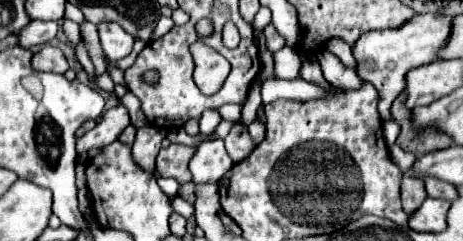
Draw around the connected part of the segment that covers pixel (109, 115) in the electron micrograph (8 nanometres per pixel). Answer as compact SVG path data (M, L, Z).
M118 103L116 107L104 111L104 115L100 117L100 121L96 123L96 127L88 133L84 133L78 143L76 149L78 151L90 151L94 147L104 147L112 141L118 139L118 135L130 125L130 117L128 117L128 109Z

